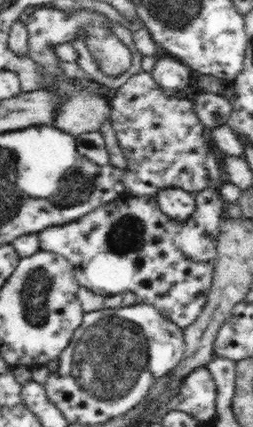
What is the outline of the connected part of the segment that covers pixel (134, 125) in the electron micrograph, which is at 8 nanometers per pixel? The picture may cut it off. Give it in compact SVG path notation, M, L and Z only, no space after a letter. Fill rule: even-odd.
M140 71L136 75L126 75L124 86L118 88L109 105L111 108L109 117L118 136L120 147L126 155L127 170L123 171L126 195L154 196L163 189L172 188L182 189L196 195L208 186L218 186L220 182L223 182L220 162L214 156L212 146L208 146L208 140L204 138L203 124L200 124L197 114L188 108L192 106L192 102L188 98L166 96L153 80L151 73Z

